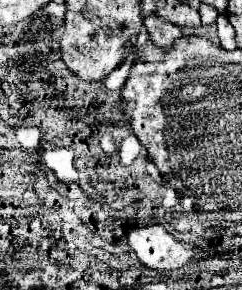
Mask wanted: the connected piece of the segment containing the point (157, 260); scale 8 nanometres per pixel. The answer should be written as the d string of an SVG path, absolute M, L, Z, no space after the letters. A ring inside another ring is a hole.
M148 225L128 233L128 245L148 269L172 273L192 259L202 259L200 249L176 241L162 225Z

